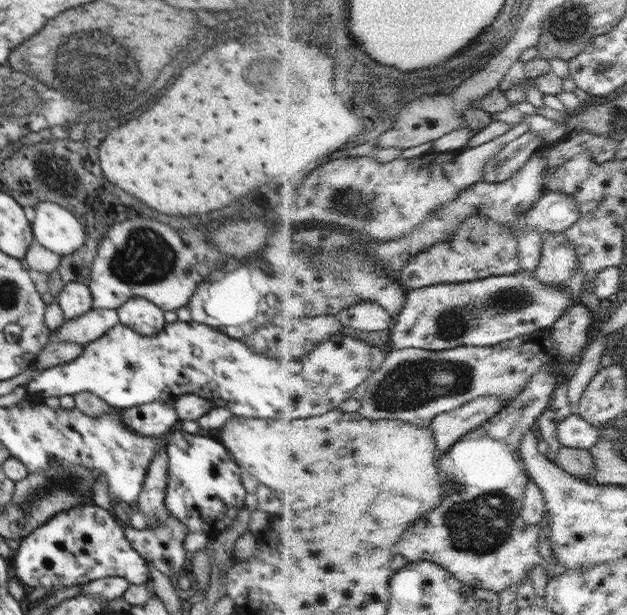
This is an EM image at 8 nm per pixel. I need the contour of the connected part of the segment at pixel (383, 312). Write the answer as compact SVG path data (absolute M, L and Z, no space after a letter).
M359 301L353 307L339 313L342 322L357 330L387 330L393 328L393 315L379 301Z

